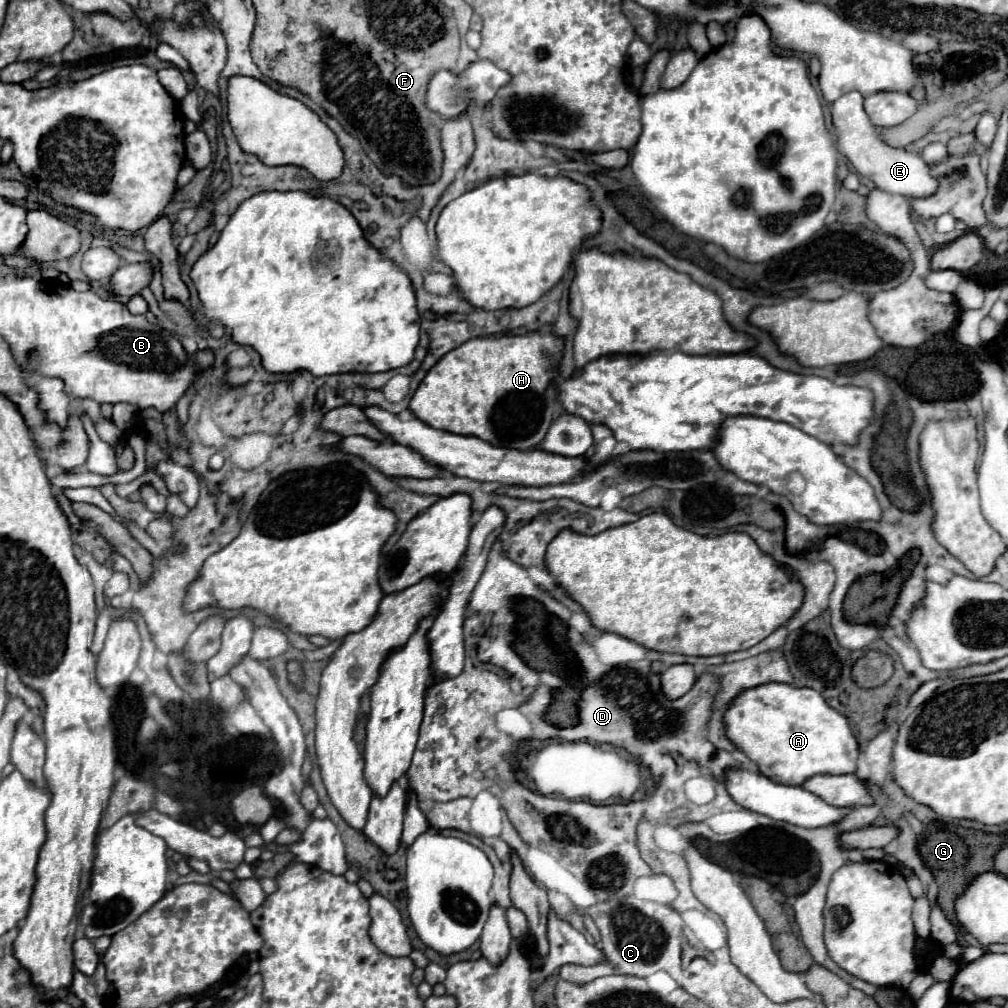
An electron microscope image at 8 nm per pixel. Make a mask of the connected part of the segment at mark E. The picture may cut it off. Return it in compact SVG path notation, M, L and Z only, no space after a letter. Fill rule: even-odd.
M849 91L843 97L839 97L837 101L833 101L831 119L833 119L835 133L837 133L839 153L843 157L847 157L847 161L853 165L853 169L857 173L871 179L879 189L903 195L907 199L909 197L929 197L937 191L937 181L929 175L927 163L917 153L911 153L905 149L891 149L889 145L885 145L879 139L875 125L871 123L869 115L863 107L863 95L859 91Z

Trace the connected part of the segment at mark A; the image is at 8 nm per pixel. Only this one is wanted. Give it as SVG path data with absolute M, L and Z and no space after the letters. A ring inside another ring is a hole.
M765 683L763 687L751 687L751 691L741 691L739 699L727 707L723 715L727 739L743 751L763 775L775 783L801 785L807 777L813 775L845 775L855 773L859 747L853 737L849 723L843 715L831 709L819 691L809 687L793 687L789 683Z

